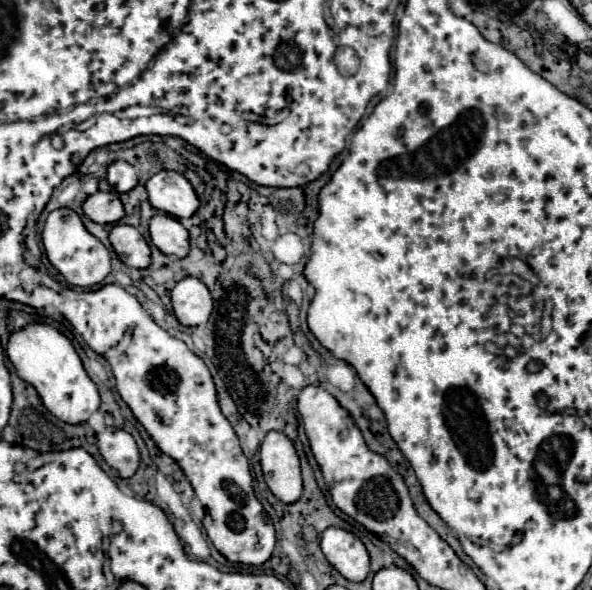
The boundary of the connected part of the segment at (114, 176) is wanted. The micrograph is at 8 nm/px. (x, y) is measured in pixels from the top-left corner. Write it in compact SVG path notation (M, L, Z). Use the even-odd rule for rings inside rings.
M116 160L108 166L108 184L116 190L116 192L130 192L136 184L138 184L138 178L136 178L136 170L132 164L124 162L124 160Z

